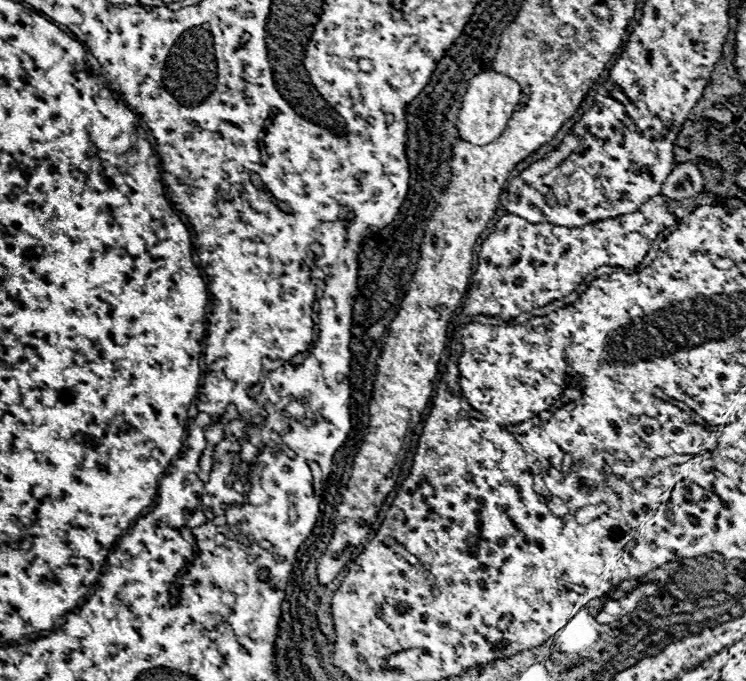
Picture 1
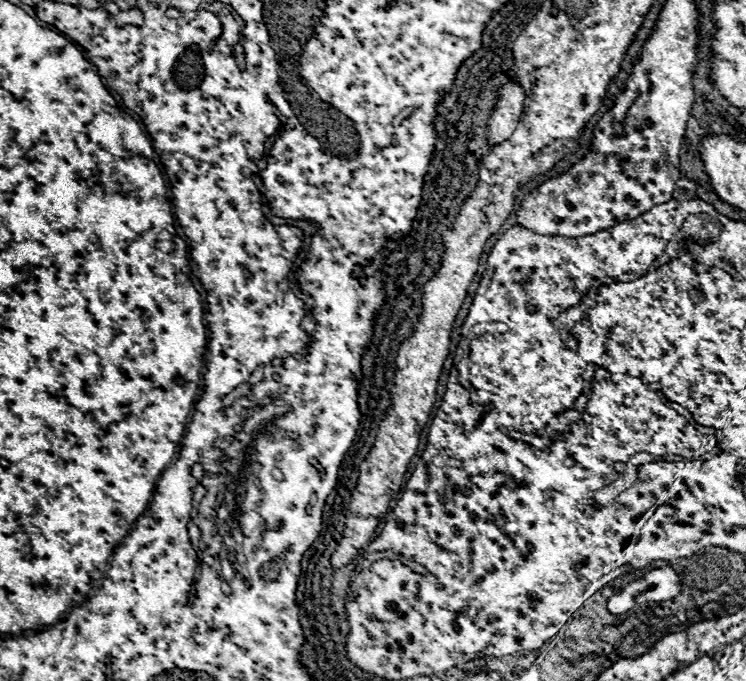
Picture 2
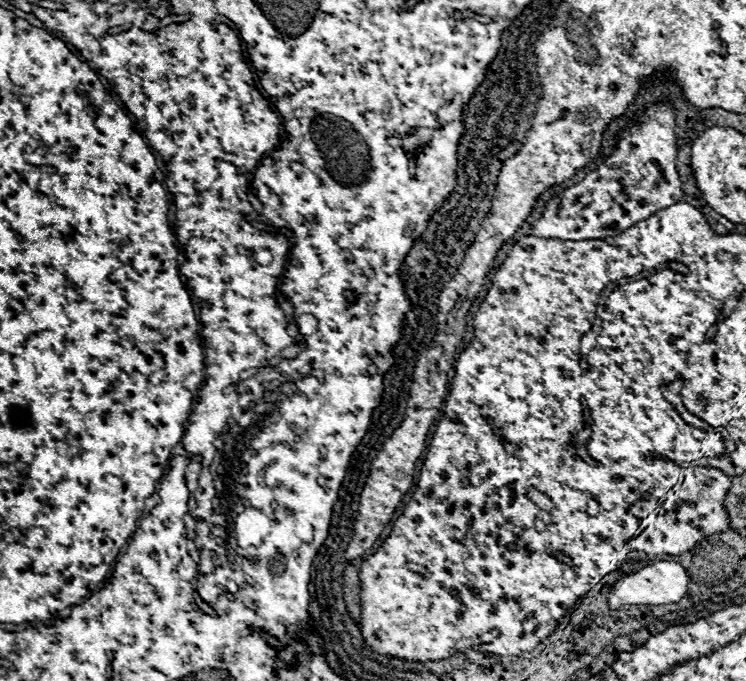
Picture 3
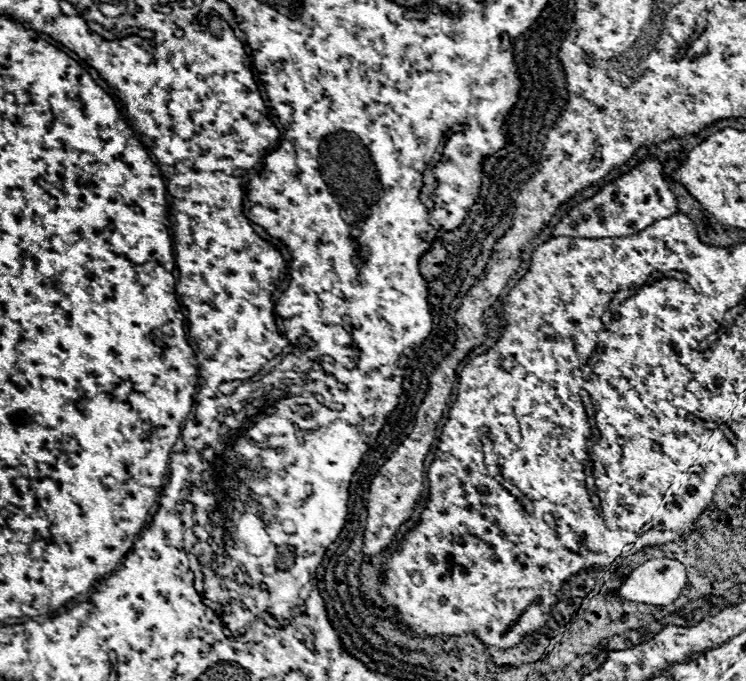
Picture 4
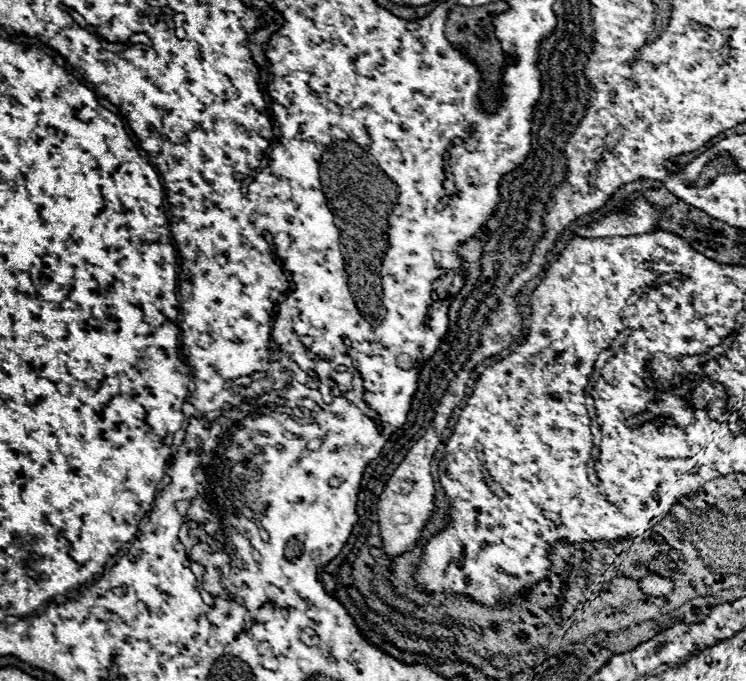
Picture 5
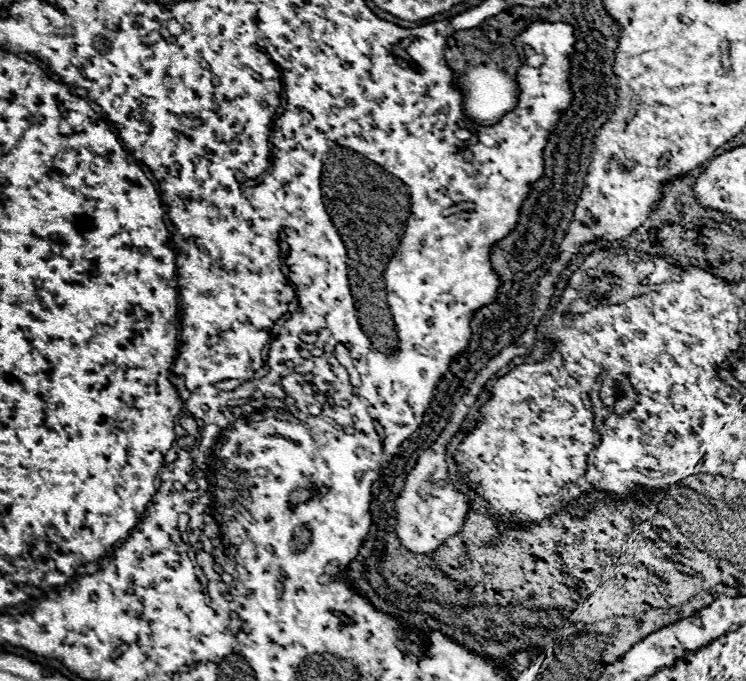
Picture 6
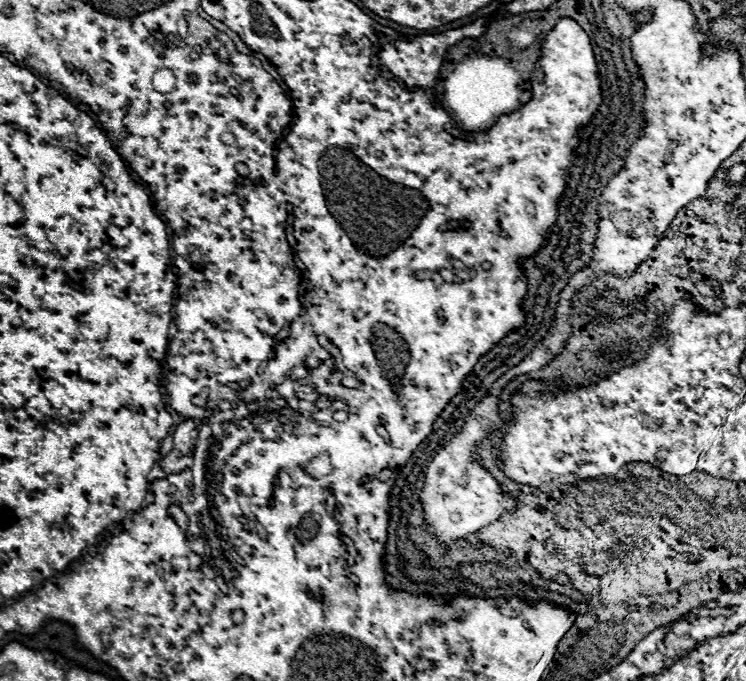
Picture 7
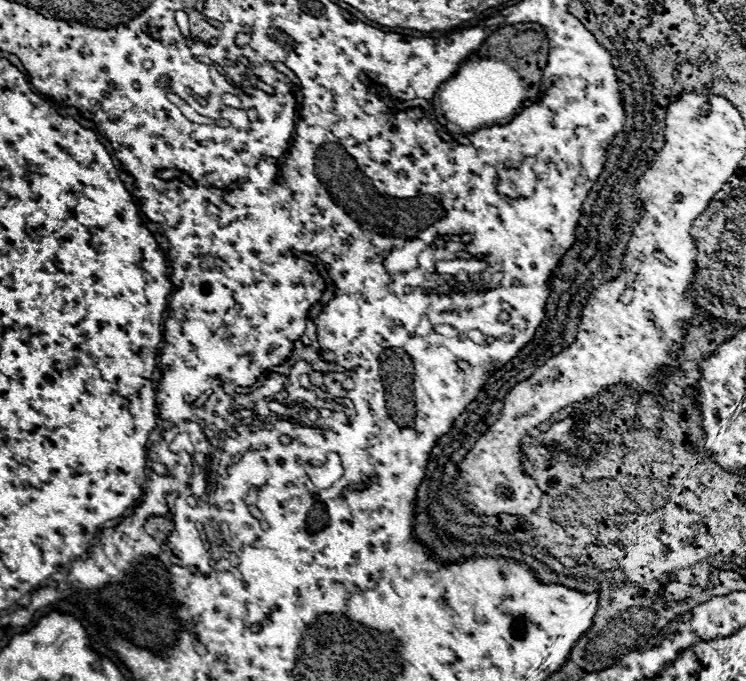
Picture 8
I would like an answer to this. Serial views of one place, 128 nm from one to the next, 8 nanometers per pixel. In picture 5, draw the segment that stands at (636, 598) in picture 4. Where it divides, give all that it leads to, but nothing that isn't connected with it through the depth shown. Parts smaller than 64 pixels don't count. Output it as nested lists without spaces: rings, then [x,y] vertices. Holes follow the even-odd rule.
[[[646,572],[646,576],[638,580],[638,590],[646,596],[666,598],[668,594],[672,594],[674,582],[668,576],[662,576],[658,572]]]

